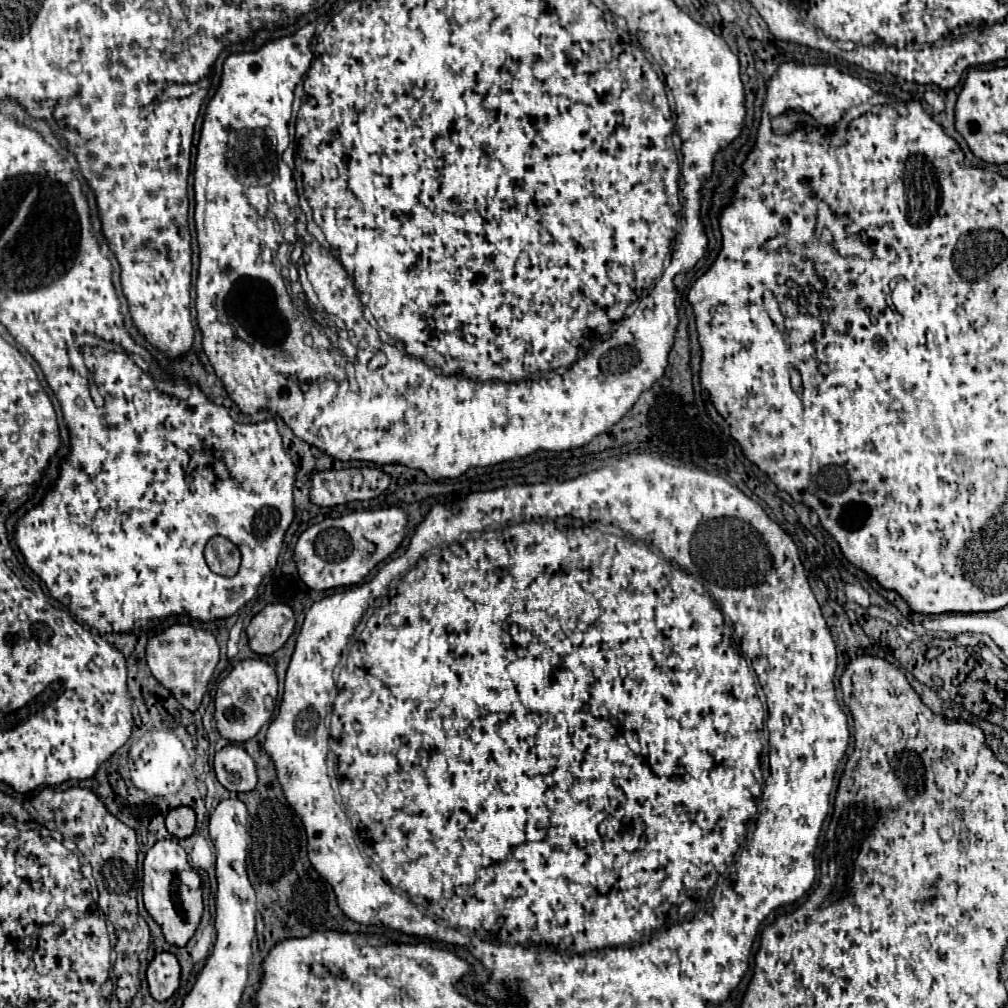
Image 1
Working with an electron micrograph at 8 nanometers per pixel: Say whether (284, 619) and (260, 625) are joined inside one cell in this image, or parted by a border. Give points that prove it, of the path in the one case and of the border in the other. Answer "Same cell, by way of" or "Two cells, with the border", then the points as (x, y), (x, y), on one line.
Same cell, by way of (272, 623)

